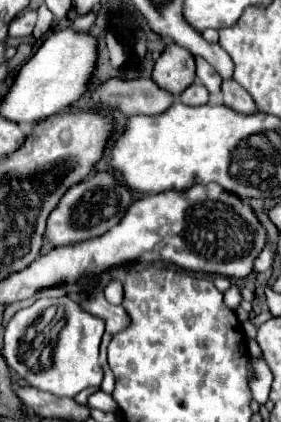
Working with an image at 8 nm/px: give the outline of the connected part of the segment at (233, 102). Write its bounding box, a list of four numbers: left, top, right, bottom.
[222,78,258,114]

